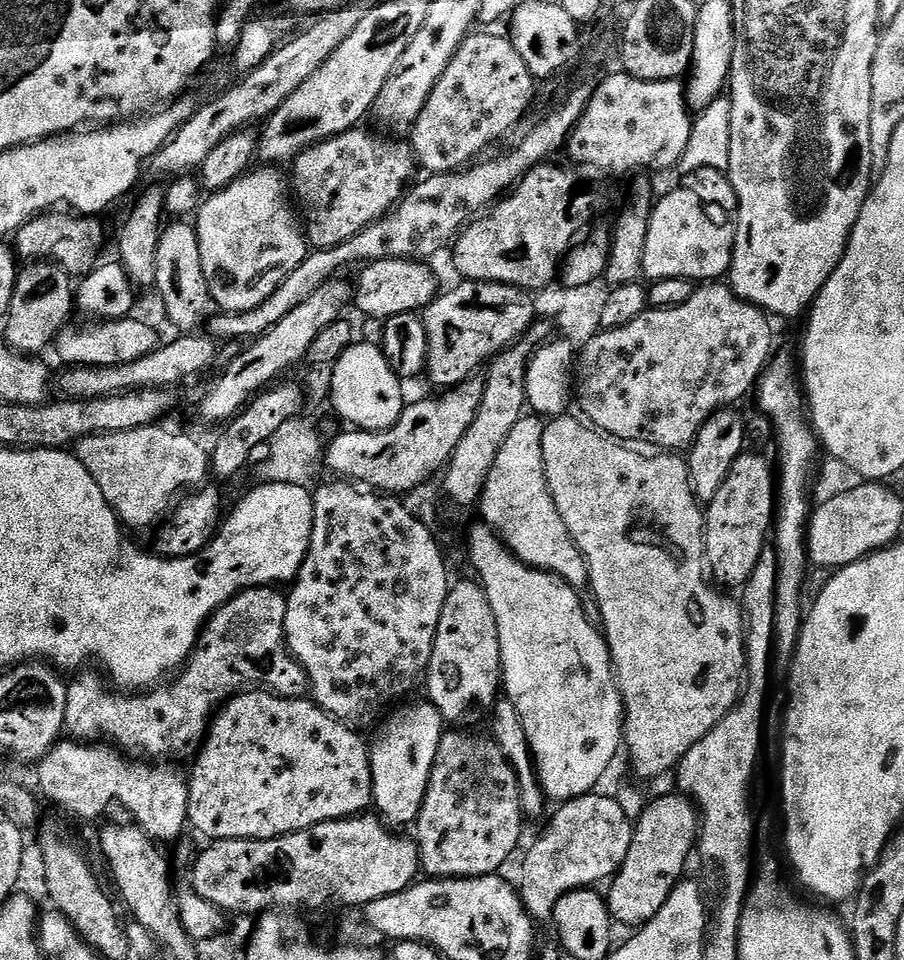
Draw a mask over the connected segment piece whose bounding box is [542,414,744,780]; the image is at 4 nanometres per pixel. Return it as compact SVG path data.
M565 414L549 419L544 425L542 434L542 458L548 489L552 495L554 506L566 522L566 530L572 535L572 541L584 555L588 564L588 582L590 592L596 595L596 604L600 607L600 620L608 649L612 655L612 667L616 670L616 678L620 692L624 696L624 735L623 747L628 748L628 756L632 759L632 768L640 780L652 780L655 776L664 776L673 771L681 758L734 707L738 693L742 688L741 676L744 670L744 613L741 605L736 604L728 596L719 596L717 589L706 579L706 561L704 559L704 518L702 506L696 501L696 495L688 481L687 463L676 454L652 454L643 456L635 452L635 447L625 446L621 441L605 436L603 432L592 427L583 419L575 420L572 414Z

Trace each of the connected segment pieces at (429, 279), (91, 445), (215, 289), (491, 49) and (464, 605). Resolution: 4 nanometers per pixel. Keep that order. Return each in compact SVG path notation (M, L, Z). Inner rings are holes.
M378 260L359 269L360 277L354 280L354 308L370 318L389 320L394 314L419 313L428 307L438 294L436 275L427 263L419 260Z
M147 424L138 430L87 436L74 445L74 454L98 482L102 498L116 511L121 525L155 529L173 511L181 494L199 489L203 480L209 479L209 449L184 432L171 432L164 427Z
M260 166L260 169L258 168L259 167L255 170L245 172L244 175L237 178L230 186L223 188L222 191L211 193L211 195L201 203L199 213L194 220L194 227L198 234L198 242L202 250L202 270L206 270L206 282L208 283L210 294L212 295L213 305L215 305L217 309L223 310L228 314L254 310L254 306L262 306L262 302L266 302L266 298L270 298L270 294L274 294L274 290L278 290L278 286L282 286L282 282L286 277L294 270L298 270L298 266L308 257L310 251L310 245L306 239L305 233L302 231L301 221L298 219L294 208L294 213L292 213L292 208L288 205L290 188L286 183L285 173L283 176L283 174L280 173L283 171L277 170L272 166Z
M492 30L480 31L484 32L473 31L458 46L458 54L450 58L450 66L438 78L438 86L410 129L412 154L425 173L454 172L471 165L484 154L479 152L514 131L532 108L538 81L514 50L511 39L495 36Z
M475 579L460 580L457 584L455 581L448 589L434 638L426 688L427 684L427 699L448 722L462 719L475 704L492 706L498 699L502 688L498 622Z

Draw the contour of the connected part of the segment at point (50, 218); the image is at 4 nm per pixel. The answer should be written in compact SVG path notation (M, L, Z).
M64 210L46 212L26 222L14 233L14 251L21 261L35 262L47 258L67 270L69 276L83 278L101 259L100 247L104 244L104 228L98 221L96 218L69 214Z

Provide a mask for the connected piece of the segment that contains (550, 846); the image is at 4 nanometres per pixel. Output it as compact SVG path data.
M598 793L563 801L526 856L523 881L518 891L524 908L535 923L551 923L553 910L566 893L609 881L626 860L633 842L633 819L613 795Z

